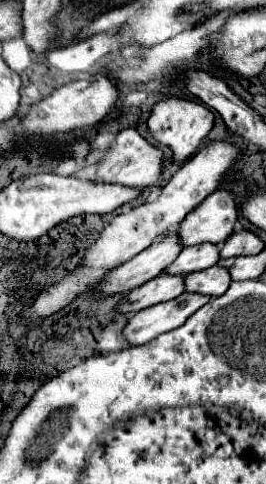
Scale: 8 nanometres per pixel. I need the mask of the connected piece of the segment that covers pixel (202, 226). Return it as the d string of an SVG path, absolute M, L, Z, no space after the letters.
M216 190L196 210L192 210L178 226L178 236L184 246L202 242L224 242L240 216L240 206L230 190Z

